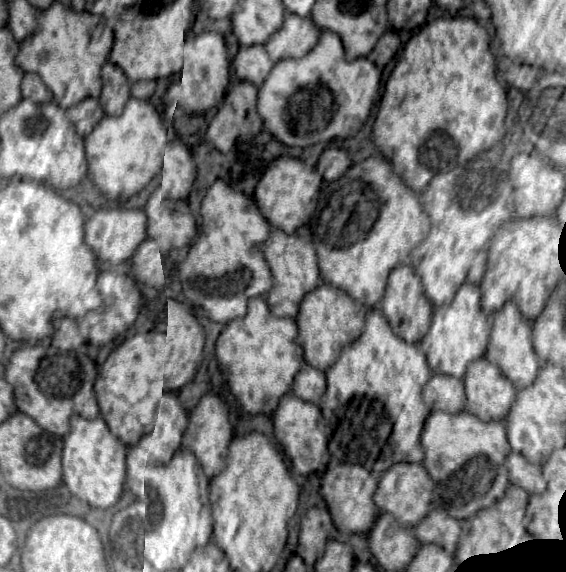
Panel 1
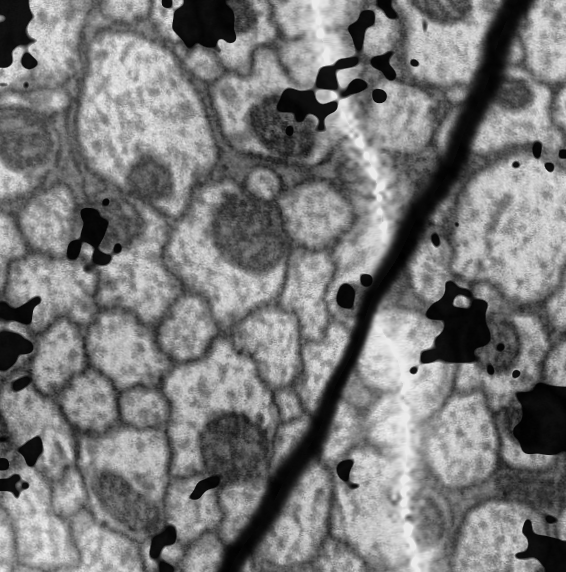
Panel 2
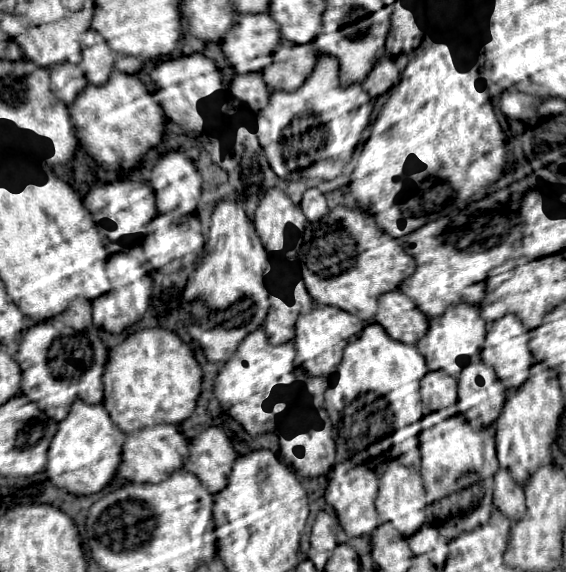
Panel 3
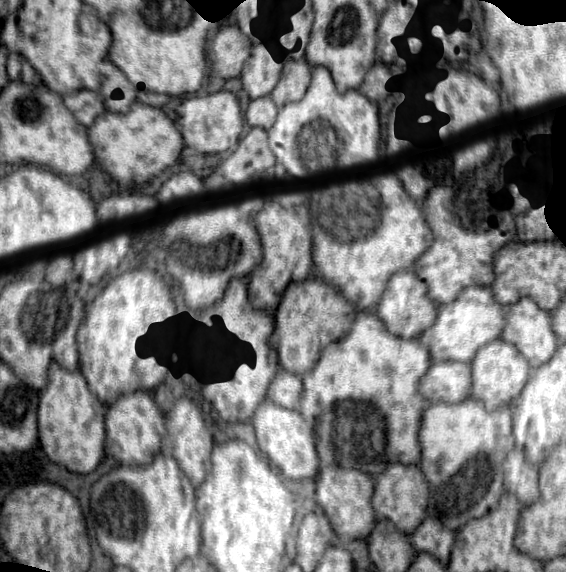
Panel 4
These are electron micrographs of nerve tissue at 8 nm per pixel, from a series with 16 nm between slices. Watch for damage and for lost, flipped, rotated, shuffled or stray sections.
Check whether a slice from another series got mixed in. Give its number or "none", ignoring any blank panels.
none

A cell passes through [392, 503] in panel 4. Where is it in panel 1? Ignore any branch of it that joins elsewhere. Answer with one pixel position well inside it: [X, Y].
[405, 490]

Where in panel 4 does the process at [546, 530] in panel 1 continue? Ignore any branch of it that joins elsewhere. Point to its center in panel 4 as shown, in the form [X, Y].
[547, 530]

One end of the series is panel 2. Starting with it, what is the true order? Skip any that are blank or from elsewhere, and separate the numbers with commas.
2, 3, 4, 1

